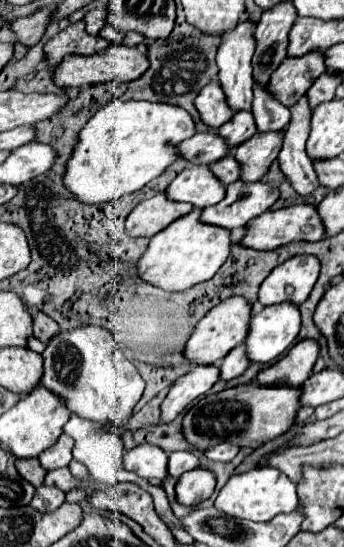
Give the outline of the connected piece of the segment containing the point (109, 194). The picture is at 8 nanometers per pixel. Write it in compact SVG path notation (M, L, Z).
M113 99L105 107L101 107L79 133L79 143L75 147L73 157L67 161L65 187L81 201L81 203L107 203L115 201L127 193L133 193L145 187L151 179L159 177L173 161L179 159L177 145L197 133L197 121L189 111L179 105L151 103L151 101L121 101Z

